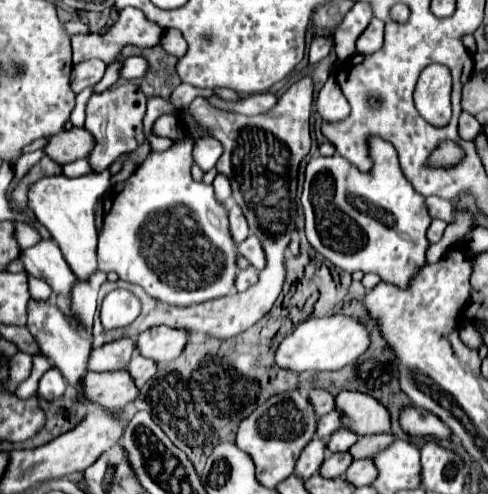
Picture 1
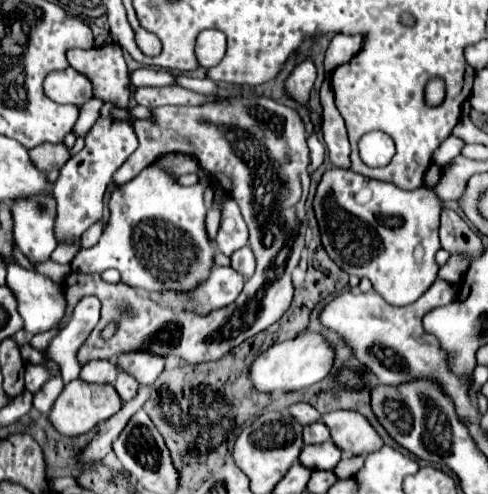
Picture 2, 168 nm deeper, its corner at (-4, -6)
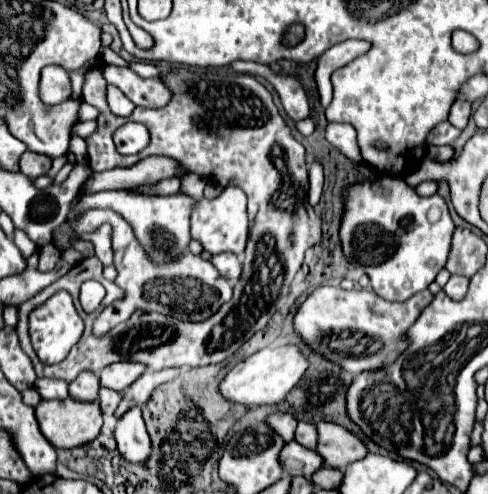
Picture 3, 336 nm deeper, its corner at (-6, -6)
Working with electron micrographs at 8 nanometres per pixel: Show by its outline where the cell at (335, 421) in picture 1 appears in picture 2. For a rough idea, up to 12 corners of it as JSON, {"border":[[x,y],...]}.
{"border":[[323,422],[305,426],[305,444],[321,444],[329,440],[329,428]]}

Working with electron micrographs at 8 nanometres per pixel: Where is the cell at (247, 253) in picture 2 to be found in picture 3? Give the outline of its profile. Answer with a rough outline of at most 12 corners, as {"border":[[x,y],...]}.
{"border":[[231,252],[211,256],[229,282],[241,276],[241,262]]}

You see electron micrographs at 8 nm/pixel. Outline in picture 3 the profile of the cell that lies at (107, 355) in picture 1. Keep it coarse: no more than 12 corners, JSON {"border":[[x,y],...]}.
{"border":[[79,374],[69,384],[69,396],[93,402],[99,392],[99,376]]}

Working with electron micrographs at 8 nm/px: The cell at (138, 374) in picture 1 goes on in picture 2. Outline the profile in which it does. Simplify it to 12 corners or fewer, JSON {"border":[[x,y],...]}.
{"border":[[127,372],[117,376],[115,390],[123,402],[139,390],[137,380]]}

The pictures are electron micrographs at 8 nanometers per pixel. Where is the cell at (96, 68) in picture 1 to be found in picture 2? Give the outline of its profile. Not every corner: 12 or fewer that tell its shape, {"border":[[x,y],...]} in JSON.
{"border":[[73,68],[45,78],[45,96],[81,106],[93,98],[91,80]]}

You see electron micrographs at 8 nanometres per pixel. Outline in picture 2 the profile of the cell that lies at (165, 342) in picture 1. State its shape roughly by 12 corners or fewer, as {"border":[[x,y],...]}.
{"border":[[125,352],[117,364],[141,384],[153,384],[165,358]]}

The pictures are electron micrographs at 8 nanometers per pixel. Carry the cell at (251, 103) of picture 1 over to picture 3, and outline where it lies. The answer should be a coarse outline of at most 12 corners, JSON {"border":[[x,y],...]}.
{"border":[[103,66],[103,78],[133,104],[161,108],[171,92],[161,80],[127,66]]}

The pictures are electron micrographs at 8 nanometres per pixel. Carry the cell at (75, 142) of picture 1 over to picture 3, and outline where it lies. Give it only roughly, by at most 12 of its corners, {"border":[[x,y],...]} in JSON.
{"border":[[29,152],[19,160],[19,172],[43,176],[51,168],[51,158]]}

